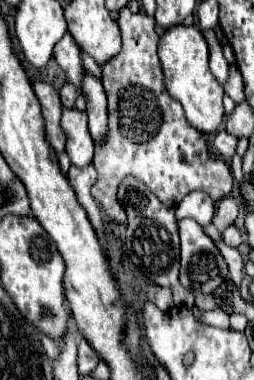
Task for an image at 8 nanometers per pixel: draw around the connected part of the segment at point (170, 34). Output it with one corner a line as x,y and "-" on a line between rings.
176,25
176,29
168,29
160,37
158,53
164,65
168,93
172,93
172,97
182,103
188,123
196,127
200,133
216,133
224,119
224,105
222,105
224,89
218,85
216,77
210,73
210,67
208,67
210,53
200,29
186,27
186,25

